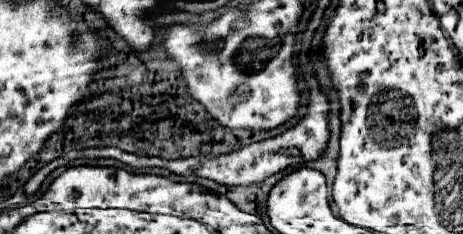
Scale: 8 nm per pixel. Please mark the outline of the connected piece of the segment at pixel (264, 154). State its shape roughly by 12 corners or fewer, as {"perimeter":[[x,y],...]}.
{"perimeter":[[310,93],[308,113],[284,133],[218,157],[162,159],[92,147],[130,167],[196,173],[252,185],[318,159],[328,143],[328,101]]}

